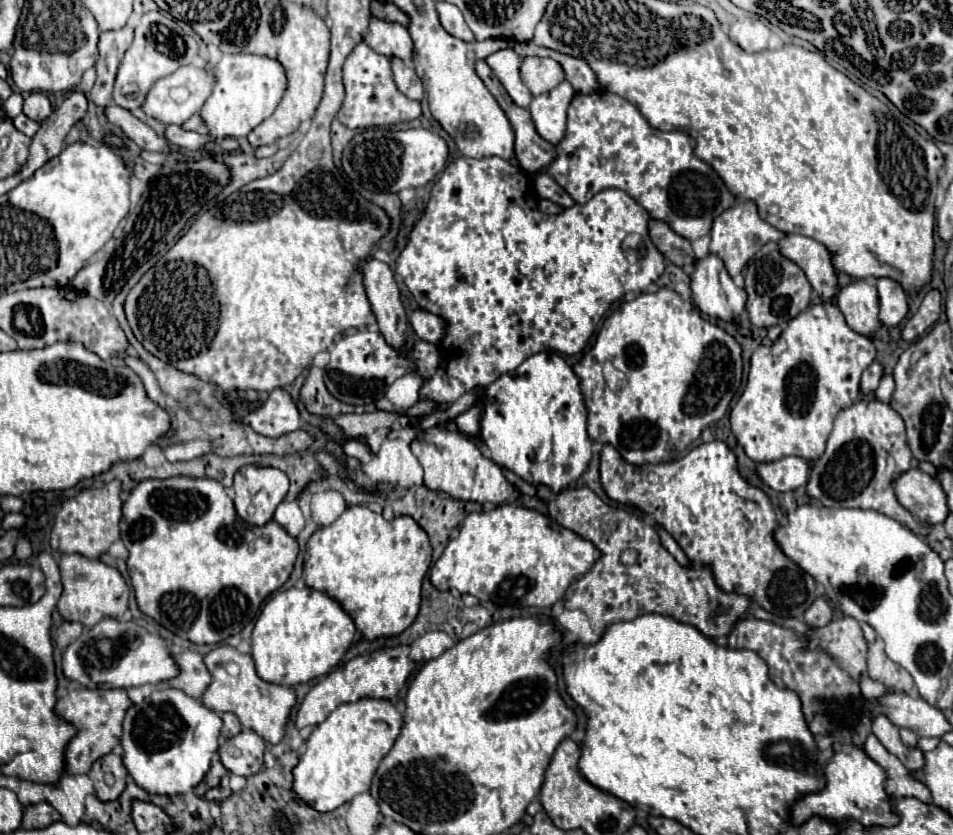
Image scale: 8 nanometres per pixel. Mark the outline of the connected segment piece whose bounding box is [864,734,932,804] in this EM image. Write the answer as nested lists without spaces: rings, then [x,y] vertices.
[[[870,734],[864,742],[864,752],[876,760],[886,772],[888,772],[888,780],[886,780],[886,792],[890,798],[918,798],[924,804],[932,804],[932,796],[930,790],[920,782],[914,780],[914,776],[904,768],[904,764],[900,760],[896,760],[894,754],[890,754],[880,740]]]

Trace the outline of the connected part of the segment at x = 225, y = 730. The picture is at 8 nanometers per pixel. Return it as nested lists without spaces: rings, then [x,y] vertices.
[[[222,714],[222,736],[224,738],[232,738],[232,736],[236,736],[240,730],[242,730],[242,726],[240,726],[240,722],[238,722],[238,718],[234,716],[234,714]]]

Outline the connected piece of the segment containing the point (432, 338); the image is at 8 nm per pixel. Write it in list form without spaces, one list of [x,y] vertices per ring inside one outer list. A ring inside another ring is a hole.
[[[414,310],[408,316],[410,326],[414,328],[414,332],[418,334],[418,338],[430,342],[430,344],[438,344],[444,338],[444,320],[426,312],[426,310]]]

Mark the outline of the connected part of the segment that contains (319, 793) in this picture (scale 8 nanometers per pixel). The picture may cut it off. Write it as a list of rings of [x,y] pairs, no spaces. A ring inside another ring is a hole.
[[[362,698],[338,706],[306,740],[306,752],[294,766],[292,792],[318,812],[332,812],[370,788],[380,760],[390,752],[402,728],[400,712],[388,700]]]

